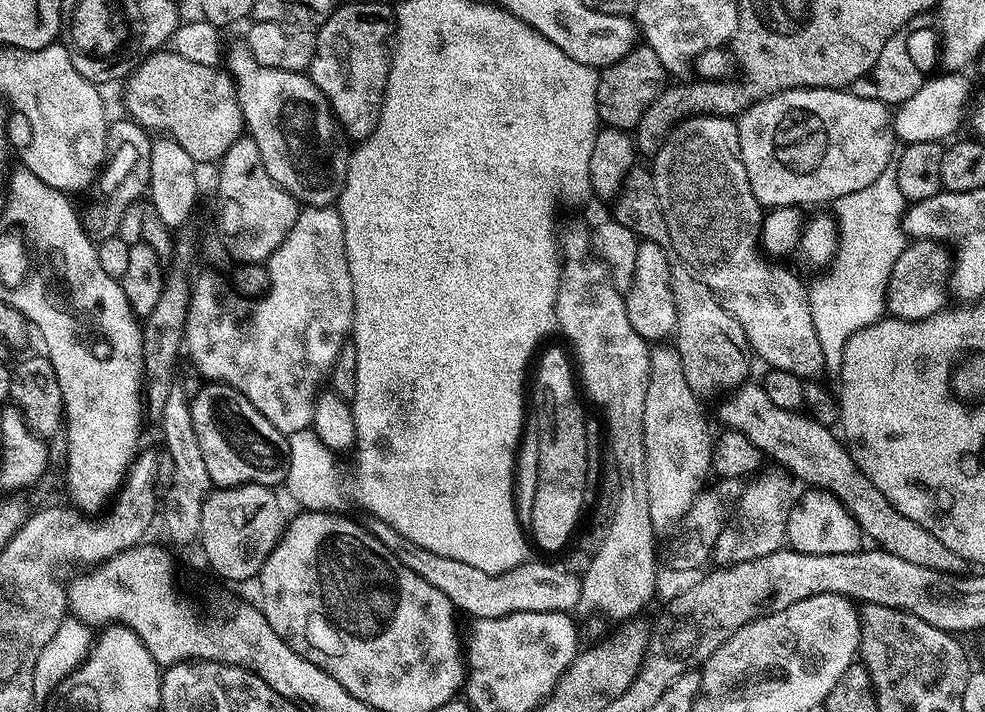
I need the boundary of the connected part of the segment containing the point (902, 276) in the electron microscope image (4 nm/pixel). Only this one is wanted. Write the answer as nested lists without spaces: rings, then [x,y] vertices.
[[[917,240],[915,242],[909,243],[902,250],[902,254],[898,254],[898,262],[894,262],[894,270],[890,270],[890,282],[888,283],[888,289],[886,290],[886,312],[889,317],[898,319],[898,320],[925,320],[930,318],[938,311],[941,311],[945,307],[944,304],[944,292],[946,296],[946,289],[948,288],[948,277],[950,275],[949,269],[946,267],[948,260],[947,249],[937,241],[934,240]]]

